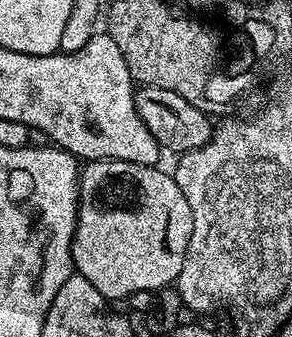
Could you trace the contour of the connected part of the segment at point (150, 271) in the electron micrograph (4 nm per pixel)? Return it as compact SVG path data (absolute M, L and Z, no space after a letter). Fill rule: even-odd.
M92 160L81 169L78 177L78 221L72 238L70 257L74 260L74 272L88 278L88 282L92 282L92 286L96 286L96 290L100 290L100 294L108 302L125 301L130 294L135 294L138 290L155 293L160 288L171 287L177 281L180 270L184 266L184 254L190 245L194 225L192 206L188 206L188 198L184 198L180 186L176 186L173 175L169 171L161 172L160 169L161 167L158 166L124 162L123 160Z

